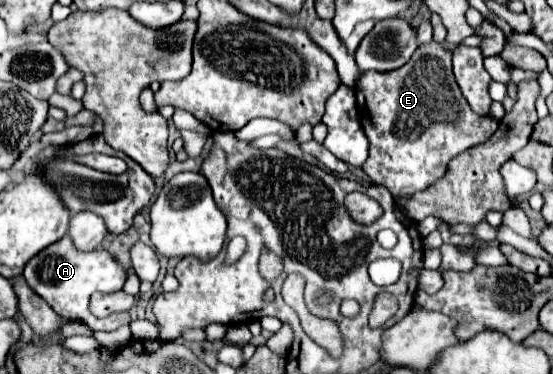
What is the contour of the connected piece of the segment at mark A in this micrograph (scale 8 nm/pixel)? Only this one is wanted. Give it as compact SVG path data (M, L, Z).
M64 236L62 240L50 244L48 248L44 248L42 252L38 252L26 266L24 266L24 278L28 282L28 286L40 294L50 308L68 320L78 320L88 324L92 330L104 330L104 332L112 332L118 330L120 326L128 326L130 324L130 314L120 312L120 314L112 314L104 320L98 320L90 314L88 310L88 302L90 296L94 292L116 292L124 286L126 282L126 270L124 266L104 248L96 248L92 252L80 252L74 244L70 236Z

